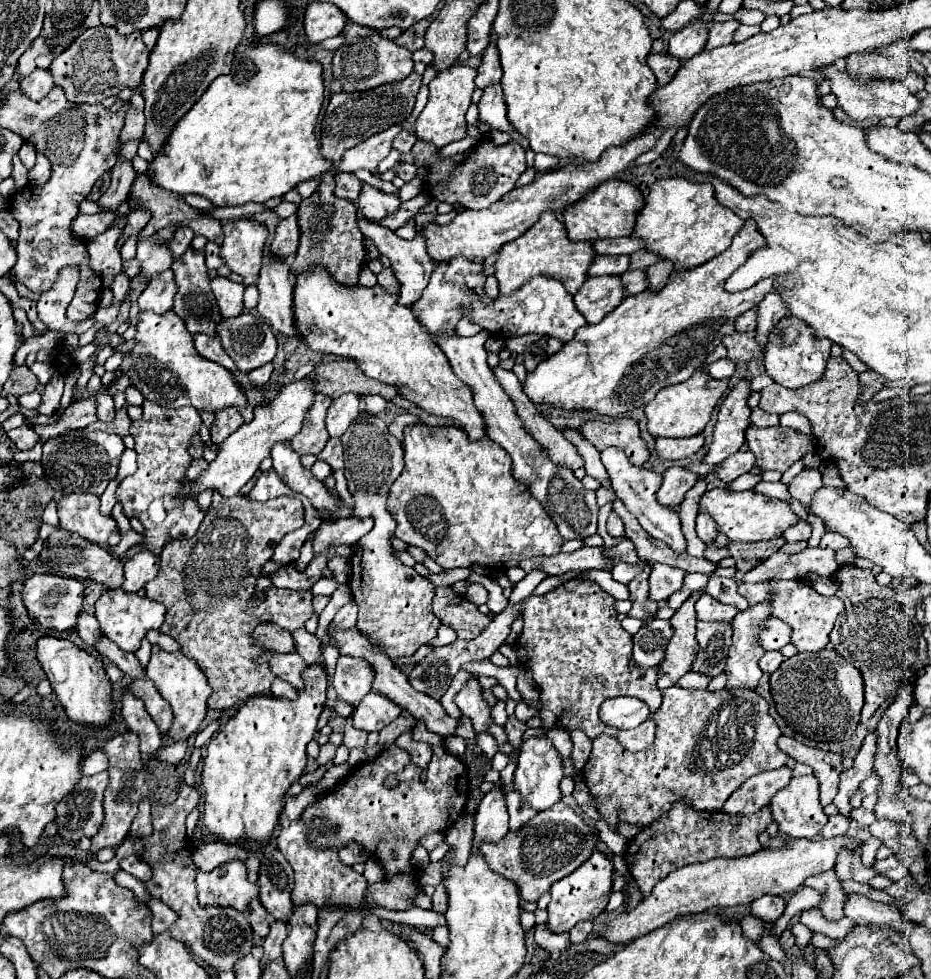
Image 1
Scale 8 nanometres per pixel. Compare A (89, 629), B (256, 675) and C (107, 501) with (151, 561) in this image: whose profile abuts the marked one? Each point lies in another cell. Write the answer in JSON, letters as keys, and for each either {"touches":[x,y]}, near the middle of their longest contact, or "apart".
{"A":"apart","B":{"touches":[157,572]},"C":"apart"}

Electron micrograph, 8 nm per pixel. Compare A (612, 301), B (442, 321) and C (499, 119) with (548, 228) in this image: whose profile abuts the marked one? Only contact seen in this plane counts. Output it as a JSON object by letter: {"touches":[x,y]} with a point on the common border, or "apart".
{"A":{"touches":[581,286]},"B":{"touches":[537,276]},"C":"apart"}

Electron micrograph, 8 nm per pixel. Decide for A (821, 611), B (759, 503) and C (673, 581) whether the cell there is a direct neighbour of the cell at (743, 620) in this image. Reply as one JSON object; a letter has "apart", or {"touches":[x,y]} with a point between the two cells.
{"A":{"touches":[763,600]},"B":"apart","C":"apart"}

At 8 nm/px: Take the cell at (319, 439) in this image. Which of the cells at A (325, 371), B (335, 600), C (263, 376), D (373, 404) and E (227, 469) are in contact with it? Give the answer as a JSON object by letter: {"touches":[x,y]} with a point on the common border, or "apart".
{"A":{"touches":[326,395]},"B":"apart","C":"apart","D":"apart","E":{"touches":[304,419]}}

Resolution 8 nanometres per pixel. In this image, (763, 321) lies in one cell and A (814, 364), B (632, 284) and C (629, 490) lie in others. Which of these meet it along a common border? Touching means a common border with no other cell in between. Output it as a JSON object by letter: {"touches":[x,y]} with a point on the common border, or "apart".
{"A":{"touches":[773,328]},"B":"apart","C":"apart"}

